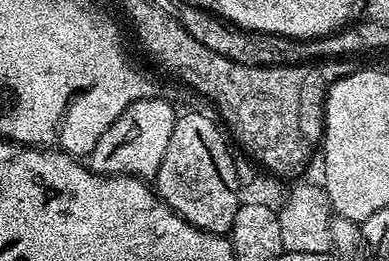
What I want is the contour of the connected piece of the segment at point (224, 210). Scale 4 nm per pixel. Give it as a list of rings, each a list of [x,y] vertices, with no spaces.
[[[198,111],[175,118],[172,141],[168,141],[168,153],[164,153],[156,176],[156,190],[159,199],[193,227],[213,235],[226,235],[232,229],[236,209],[240,206],[239,186],[236,159],[230,156],[231,144],[223,128],[215,123]]]

